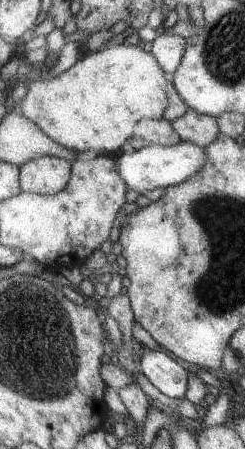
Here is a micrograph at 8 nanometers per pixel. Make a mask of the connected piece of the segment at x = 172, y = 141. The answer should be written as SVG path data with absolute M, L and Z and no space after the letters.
M165 117L161 121L155 119L143 119L141 123L137 123L135 127L135 137L123 147L123 155L133 155L145 147L153 147L153 145L163 145L163 147L175 147L179 145L183 139L177 133L175 125L171 121L167 121Z

